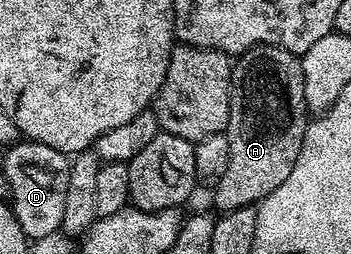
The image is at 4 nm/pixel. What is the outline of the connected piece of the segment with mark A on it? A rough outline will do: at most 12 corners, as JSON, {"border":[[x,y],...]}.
{"border":[[265,43],[232,68],[217,212],[290,177],[309,122],[300,59]]}

